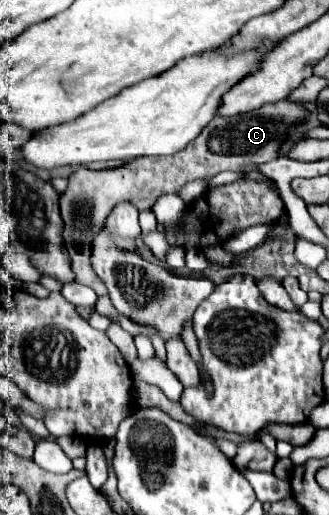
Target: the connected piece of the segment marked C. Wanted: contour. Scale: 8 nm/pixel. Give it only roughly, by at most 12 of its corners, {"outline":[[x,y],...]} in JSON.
{"outline":[[303,104],[215,116],[177,154],[77,168],[59,198],[75,282],[107,294],[91,242],[119,202],[279,158]]}

